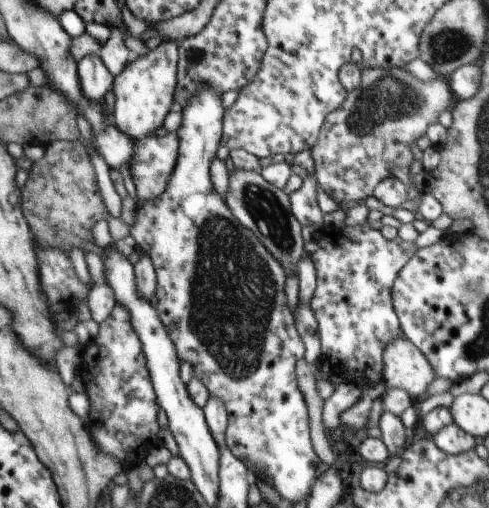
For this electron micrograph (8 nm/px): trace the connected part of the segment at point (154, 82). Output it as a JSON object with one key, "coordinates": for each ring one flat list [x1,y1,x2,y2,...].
{"coordinates":[[164,39,149,54,145,54,123,68,119,76,115,76,114,124,119,130,126,132,137,142,140,137,149,137,155,133,165,122,165,116,174,107,174,92,176,87,176,74,178,71,177,42]]}

